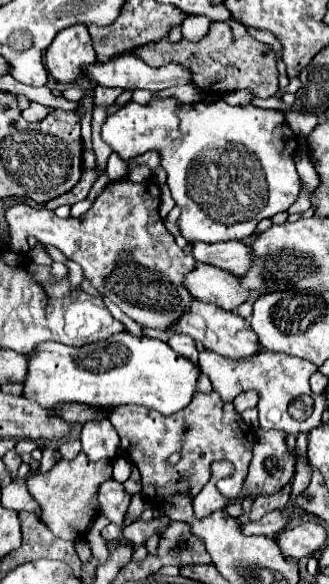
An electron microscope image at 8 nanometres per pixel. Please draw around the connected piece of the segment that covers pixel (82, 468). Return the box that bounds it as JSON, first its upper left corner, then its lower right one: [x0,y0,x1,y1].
[28,451,112,539]

